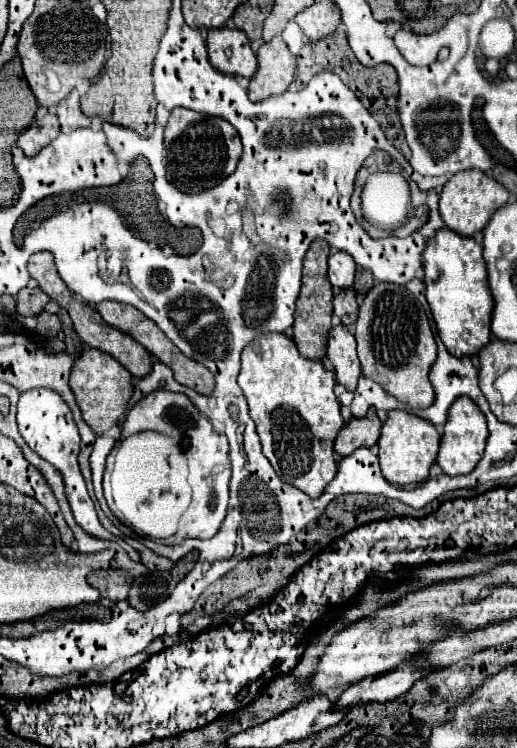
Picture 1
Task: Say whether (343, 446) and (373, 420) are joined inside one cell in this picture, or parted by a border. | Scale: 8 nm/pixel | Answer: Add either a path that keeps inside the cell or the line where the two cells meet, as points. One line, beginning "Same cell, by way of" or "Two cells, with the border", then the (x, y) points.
Same cell, by way of (343, 443)

